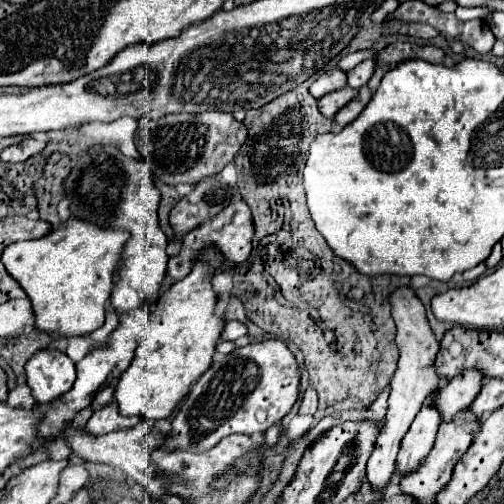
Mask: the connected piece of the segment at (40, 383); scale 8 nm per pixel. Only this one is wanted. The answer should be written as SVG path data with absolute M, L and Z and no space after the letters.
M43 349L27 361L25 373L35 403L45 405L71 389L75 363L57 349Z

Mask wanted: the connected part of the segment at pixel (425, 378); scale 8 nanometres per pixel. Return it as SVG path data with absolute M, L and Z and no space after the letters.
M409 287L397 289L393 293L393 299L389 299L391 303L391 311L393 311L393 319L397 323L397 347L401 351L399 357L399 365L397 371L391 379L391 395L389 395L389 409L387 409L387 419L383 421L379 435L377 435L377 443L375 443L375 451L371 453L369 461L367 461L367 479L371 483L373 491L385 491L393 471L395 471L395 459L397 459L397 451L401 445L403 435L409 431L409 425L413 423L417 411L421 409L423 401L437 389L439 383L439 375L435 373L435 355L439 351L439 341L435 339L427 315L425 315L425 307L423 303L417 299L415 291Z

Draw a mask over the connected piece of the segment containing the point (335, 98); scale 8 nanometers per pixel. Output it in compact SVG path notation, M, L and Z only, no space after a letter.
M345 87L345 89L339 89L339 91L333 91L325 97L319 99L319 113L323 117L333 117L341 107L345 107L353 97L357 95L357 89L351 89L351 87Z

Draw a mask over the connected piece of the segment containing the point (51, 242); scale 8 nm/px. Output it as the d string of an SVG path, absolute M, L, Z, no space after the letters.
M71 217L65 229L53 229L35 241L9 245L3 251L3 265L27 293L35 313L35 327L47 335L57 333L61 337L89 335L99 329L113 291L113 271L127 239L127 231L103 231L97 225Z

